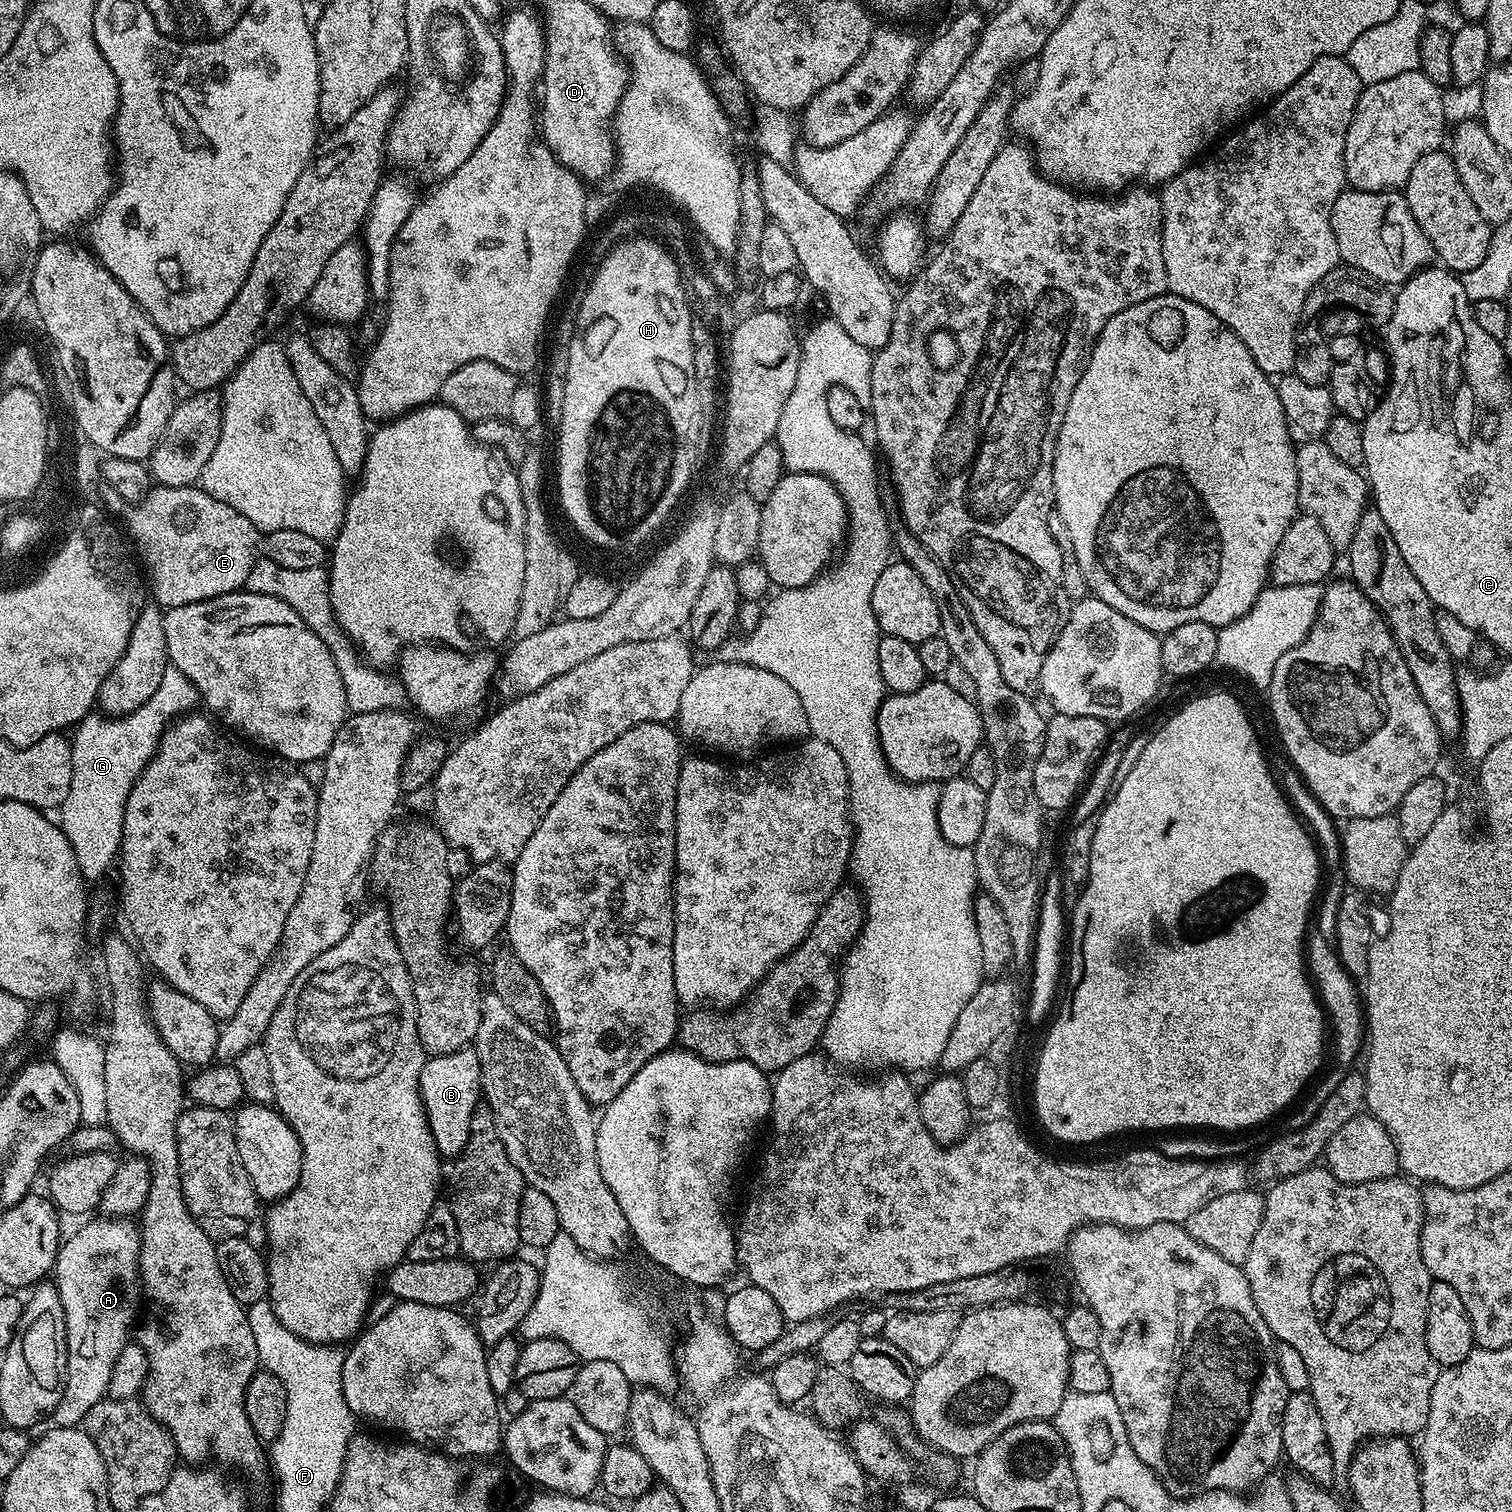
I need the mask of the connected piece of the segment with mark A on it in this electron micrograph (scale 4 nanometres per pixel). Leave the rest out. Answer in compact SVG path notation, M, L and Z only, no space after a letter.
M128 1218L97 1219L84 1222L89 1224L82 1225L69 1240L67 1237L56 1255L54 1283L62 1298L64 1329L68 1335L68 1383L50 1417L57 1428L83 1425L90 1406L105 1399L114 1362L130 1342L138 1320L139 1227Z

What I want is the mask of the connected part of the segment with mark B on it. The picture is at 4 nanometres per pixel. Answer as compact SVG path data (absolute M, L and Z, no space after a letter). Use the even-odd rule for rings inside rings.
M475 1047L425 1059L420 1075L420 1097L424 1103L424 1113L428 1115L430 1134L441 1157L459 1157L468 1141L474 1110L482 1100L480 1063Z

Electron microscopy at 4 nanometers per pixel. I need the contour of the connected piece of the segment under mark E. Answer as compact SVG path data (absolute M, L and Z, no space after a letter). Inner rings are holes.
M153 487L137 502L127 505L126 526L136 544L139 561L153 601L163 609L209 600L224 593L239 591L261 557L259 528L232 506L213 499L204 489L190 487Z

